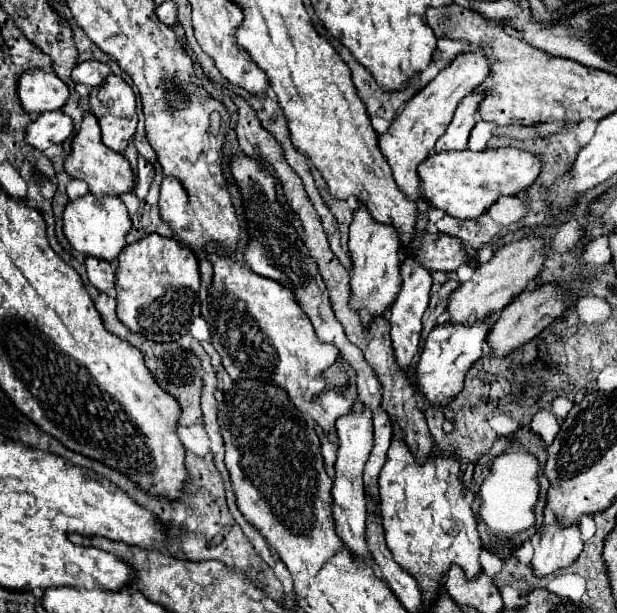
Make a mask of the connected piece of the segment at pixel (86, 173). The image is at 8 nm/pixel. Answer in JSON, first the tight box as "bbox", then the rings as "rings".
{"bbox":[65,114,137,196],"rings":[[[85,114],[81,130],[75,134],[71,154],[65,158],[65,170],[73,178],[79,178],[79,180],[87,182],[89,190],[93,194],[121,196],[121,194],[133,192],[135,186],[137,186],[137,180],[135,180],[135,174],[133,174],[133,168],[131,168],[129,160],[123,154],[117,154],[117,152],[109,150],[101,142],[101,128],[99,128],[99,122],[93,114]]]}

